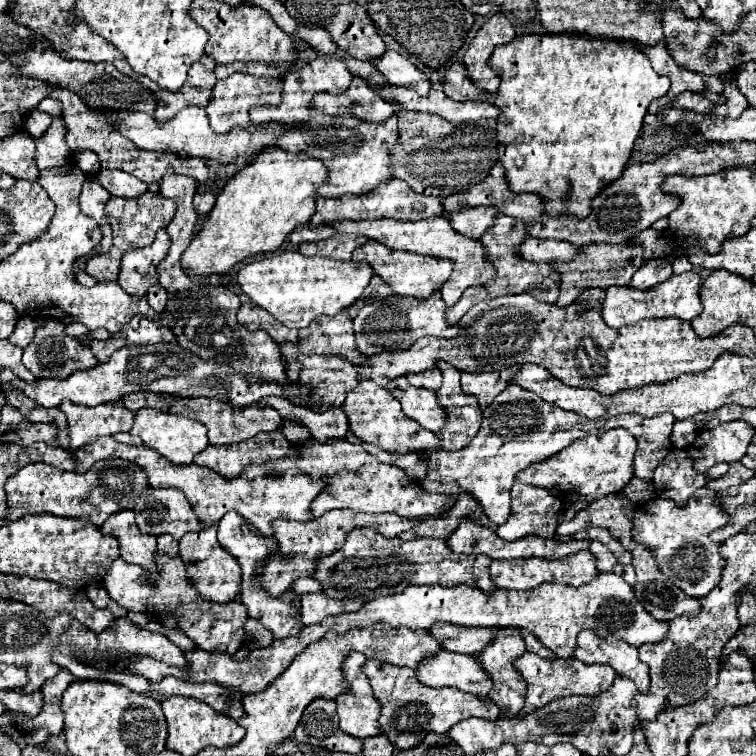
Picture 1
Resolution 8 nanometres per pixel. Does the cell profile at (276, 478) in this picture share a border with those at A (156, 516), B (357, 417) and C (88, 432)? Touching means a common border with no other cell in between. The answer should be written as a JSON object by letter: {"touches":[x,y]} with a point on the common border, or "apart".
{"A":{"touches":[185,498]},"B":"apart","C":{"touches":[91,443]}}

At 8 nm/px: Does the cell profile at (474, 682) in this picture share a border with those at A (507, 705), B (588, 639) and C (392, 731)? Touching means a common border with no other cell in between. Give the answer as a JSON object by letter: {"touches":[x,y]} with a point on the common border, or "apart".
{"A":{"touches":[487,674]},"B":"apart","C":{"touches":[448,686]}}

